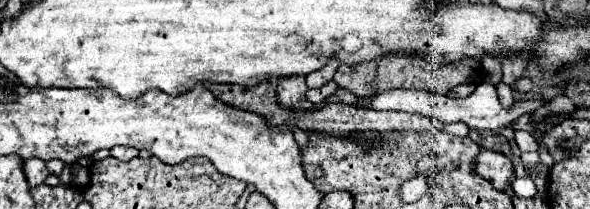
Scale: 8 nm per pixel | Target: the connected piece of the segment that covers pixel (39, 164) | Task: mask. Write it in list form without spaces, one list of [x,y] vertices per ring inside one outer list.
[[[26,159],[24,171],[26,171],[26,179],[28,179],[30,187],[42,185],[46,181],[46,177],[50,175],[50,171],[46,169],[46,163],[42,159]]]

